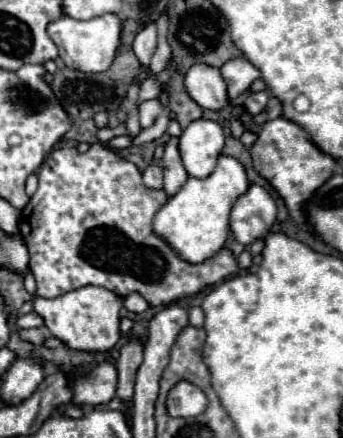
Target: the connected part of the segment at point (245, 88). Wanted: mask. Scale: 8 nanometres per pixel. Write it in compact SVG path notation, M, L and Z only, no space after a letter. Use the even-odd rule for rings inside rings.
M235 58L221 66L221 76L227 82L229 98L235 100L237 96L249 92L253 80L257 80L261 74L247 58Z

